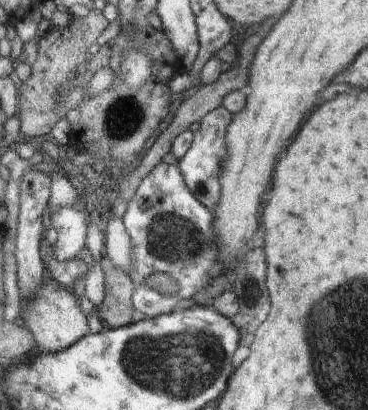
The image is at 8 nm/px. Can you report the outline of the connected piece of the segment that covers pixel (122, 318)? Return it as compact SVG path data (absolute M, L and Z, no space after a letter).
M109 256L101 258L101 268L105 280L105 300L96 312L106 328L116 329L127 326L137 319L137 311L132 304L135 284L129 275L115 265Z

